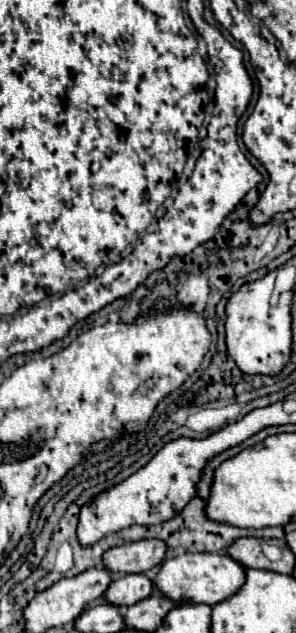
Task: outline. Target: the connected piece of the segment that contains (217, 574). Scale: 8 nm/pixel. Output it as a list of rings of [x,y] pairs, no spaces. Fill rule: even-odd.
[[[183,553],[179,557],[165,559],[161,571],[155,577],[155,589],[167,595],[175,603],[205,603],[217,605],[233,597],[245,583],[245,567],[229,555],[217,553]]]

